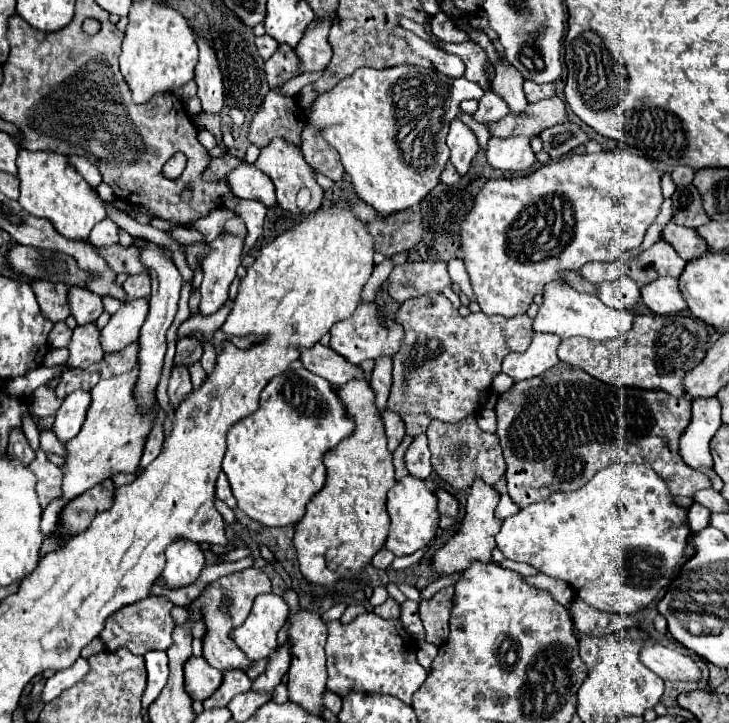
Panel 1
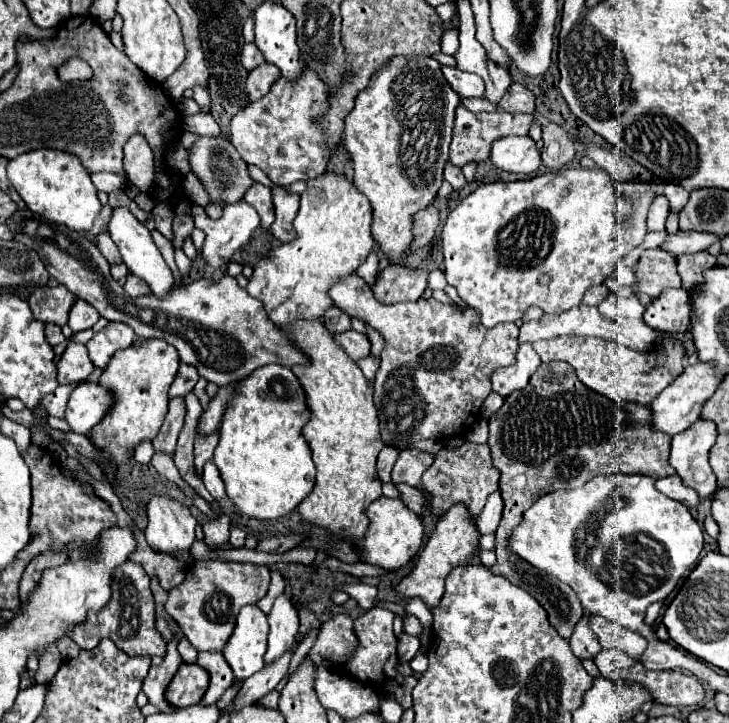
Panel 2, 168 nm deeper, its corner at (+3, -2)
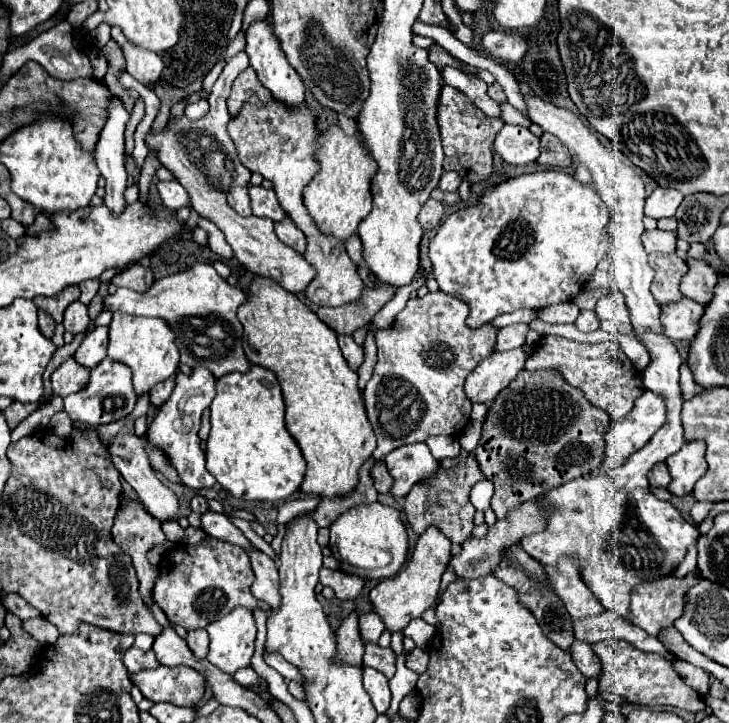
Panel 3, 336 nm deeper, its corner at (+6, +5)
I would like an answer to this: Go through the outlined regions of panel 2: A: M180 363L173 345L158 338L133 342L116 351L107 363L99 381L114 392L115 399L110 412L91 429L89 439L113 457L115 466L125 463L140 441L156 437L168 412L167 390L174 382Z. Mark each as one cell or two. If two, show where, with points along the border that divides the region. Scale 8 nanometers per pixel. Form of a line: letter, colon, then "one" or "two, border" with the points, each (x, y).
A: one

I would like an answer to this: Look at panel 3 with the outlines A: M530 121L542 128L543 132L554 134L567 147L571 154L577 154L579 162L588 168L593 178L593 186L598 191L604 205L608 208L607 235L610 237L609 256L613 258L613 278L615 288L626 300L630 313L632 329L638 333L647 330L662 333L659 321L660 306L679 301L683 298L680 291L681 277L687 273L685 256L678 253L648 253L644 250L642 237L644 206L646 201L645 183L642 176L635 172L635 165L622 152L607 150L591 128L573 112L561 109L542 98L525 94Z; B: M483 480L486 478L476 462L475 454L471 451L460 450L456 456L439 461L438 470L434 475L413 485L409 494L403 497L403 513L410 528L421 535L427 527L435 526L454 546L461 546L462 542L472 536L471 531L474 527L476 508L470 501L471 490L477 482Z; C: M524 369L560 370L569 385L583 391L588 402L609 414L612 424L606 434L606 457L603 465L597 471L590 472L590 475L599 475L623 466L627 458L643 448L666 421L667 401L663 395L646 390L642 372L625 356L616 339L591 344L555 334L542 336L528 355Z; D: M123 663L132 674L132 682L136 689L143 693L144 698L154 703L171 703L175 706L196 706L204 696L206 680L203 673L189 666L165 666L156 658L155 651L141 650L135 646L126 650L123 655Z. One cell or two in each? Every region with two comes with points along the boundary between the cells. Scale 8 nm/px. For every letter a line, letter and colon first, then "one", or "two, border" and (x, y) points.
A: two, border (648, 253), (647, 263), (653, 270), (653, 281), (649, 287), (660, 305)
B: one
C: two, border (645, 388), (636, 398), (632, 408), (619, 419), (612, 421)
D: two, border (161, 665), (141, 669), (132, 674)

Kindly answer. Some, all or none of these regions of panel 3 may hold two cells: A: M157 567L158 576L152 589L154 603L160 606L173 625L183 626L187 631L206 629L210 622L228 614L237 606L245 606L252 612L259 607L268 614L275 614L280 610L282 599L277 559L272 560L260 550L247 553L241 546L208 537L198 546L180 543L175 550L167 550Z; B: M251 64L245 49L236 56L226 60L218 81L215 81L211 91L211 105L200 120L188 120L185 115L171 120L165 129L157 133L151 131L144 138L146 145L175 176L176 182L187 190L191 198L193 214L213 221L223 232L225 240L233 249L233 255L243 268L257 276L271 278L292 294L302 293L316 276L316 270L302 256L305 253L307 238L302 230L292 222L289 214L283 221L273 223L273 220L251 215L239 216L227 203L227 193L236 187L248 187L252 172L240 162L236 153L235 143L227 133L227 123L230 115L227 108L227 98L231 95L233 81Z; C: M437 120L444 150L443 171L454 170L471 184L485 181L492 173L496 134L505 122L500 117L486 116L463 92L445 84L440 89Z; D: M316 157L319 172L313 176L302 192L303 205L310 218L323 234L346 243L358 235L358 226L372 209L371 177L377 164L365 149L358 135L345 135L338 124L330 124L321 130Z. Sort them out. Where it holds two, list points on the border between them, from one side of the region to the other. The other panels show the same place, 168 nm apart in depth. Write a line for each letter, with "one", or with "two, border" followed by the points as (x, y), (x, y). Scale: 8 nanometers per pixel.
A: two, border (248, 553), (250, 566), (254, 574), (250, 591), (268, 606), (268, 611)
B: two, border (274, 223), (274, 233), (285, 244), (301, 254)
C: one
D: one

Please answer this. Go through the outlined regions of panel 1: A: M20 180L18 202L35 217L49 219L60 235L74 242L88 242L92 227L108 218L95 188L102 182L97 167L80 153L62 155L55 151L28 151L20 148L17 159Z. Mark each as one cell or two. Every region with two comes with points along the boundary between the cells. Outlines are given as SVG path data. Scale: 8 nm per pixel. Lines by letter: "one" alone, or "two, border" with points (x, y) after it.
A: two, border (66, 155), (67, 162), (94, 189)

